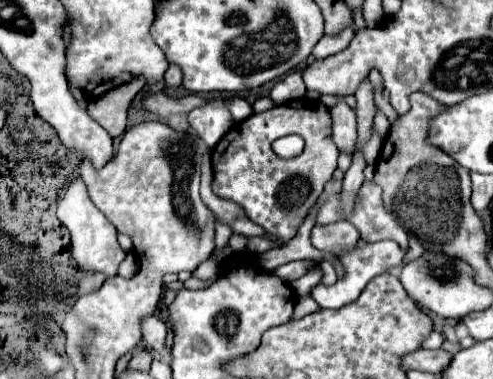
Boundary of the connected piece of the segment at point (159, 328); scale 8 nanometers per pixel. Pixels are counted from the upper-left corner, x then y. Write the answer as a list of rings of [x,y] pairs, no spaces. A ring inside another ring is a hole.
[[[148,315],[142,319],[142,339],[146,341],[148,347],[162,351],[164,343],[166,343],[166,335],[168,335],[168,327],[162,319],[158,319],[156,315]]]

